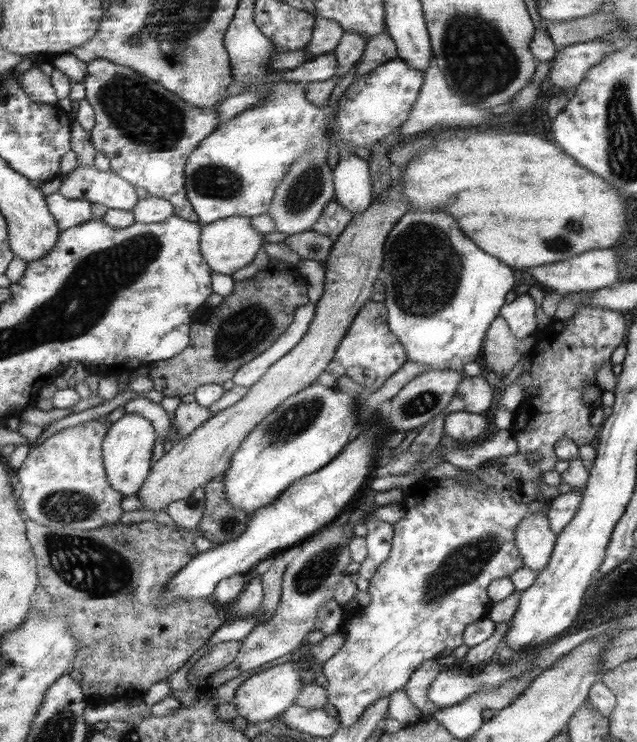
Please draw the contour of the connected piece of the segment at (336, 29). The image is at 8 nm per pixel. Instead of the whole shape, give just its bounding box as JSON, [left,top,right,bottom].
[303,16,343,62]

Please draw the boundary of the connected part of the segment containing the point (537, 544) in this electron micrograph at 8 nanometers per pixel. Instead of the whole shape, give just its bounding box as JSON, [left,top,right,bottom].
[515,508,556,572]

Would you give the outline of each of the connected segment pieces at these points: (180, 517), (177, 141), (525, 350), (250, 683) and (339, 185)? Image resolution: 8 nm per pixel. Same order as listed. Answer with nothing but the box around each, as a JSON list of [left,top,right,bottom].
[[165,487,204,530],[82,58,219,221],[483,316,535,378],[231,662,303,723],[332,153,372,216]]

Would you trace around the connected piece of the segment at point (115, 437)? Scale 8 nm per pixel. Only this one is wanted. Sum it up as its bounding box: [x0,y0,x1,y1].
[102,413,155,497]

